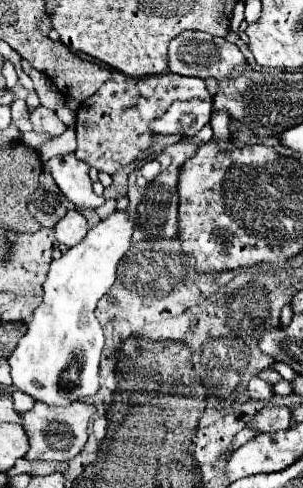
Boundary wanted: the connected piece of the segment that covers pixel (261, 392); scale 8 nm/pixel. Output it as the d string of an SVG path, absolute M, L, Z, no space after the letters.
M253 377L253 379L249 381L247 389L249 389L249 397L251 397L251 399L269 399L269 397L273 397L273 387L271 387L271 383L267 383L267 381L259 379L259 377Z

